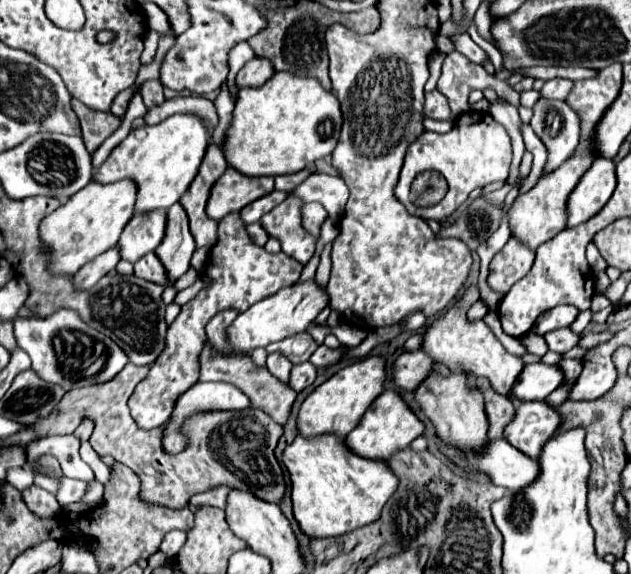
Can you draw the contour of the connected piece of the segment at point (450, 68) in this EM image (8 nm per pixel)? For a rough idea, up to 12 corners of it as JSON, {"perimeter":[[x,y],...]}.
{"perimeter":[[459,52],[447,54],[437,90],[455,114],[471,90],[493,88],[519,108],[520,94]]}

